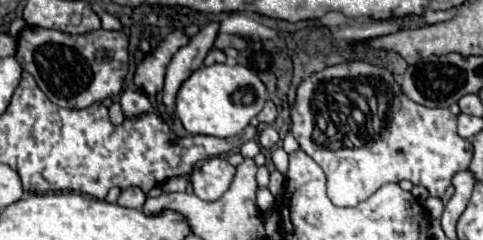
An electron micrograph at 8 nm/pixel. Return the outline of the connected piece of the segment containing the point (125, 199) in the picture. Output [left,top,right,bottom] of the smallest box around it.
[116,188,146,210]

